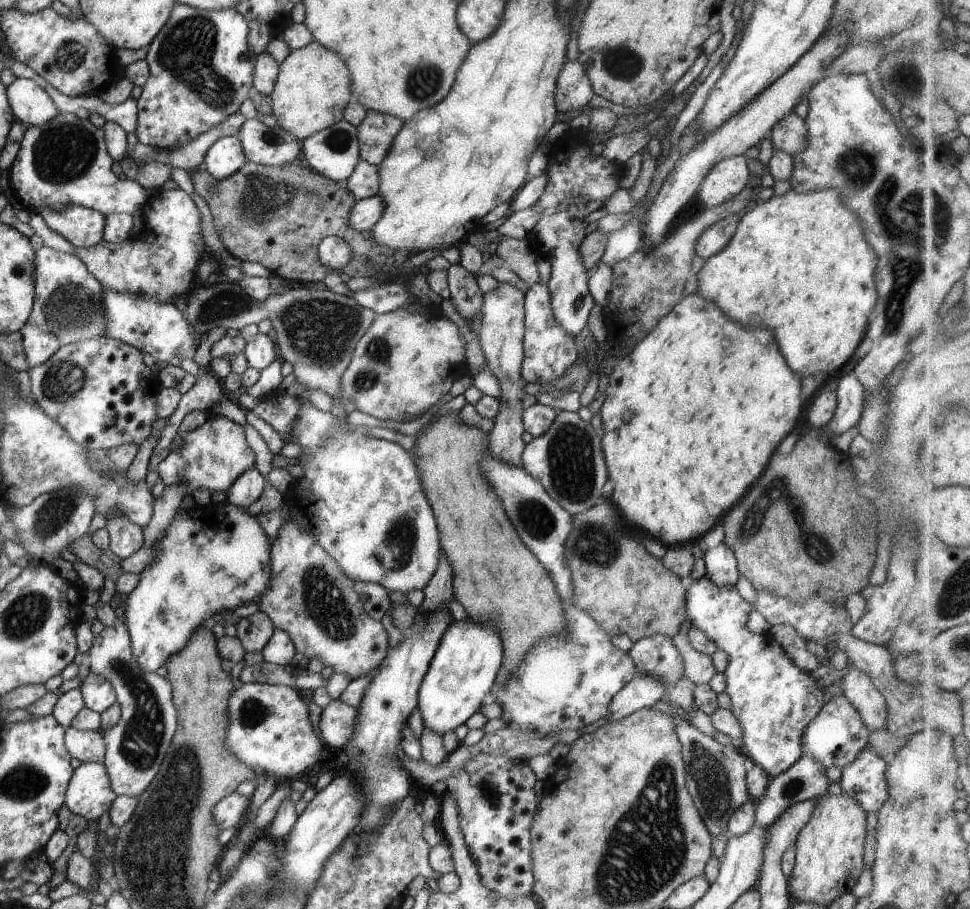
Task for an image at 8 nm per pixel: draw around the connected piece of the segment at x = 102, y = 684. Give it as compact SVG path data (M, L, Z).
M87 673L77 687L81 690L84 707L89 710L101 713L116 702L113 687L105 680L104 676Z

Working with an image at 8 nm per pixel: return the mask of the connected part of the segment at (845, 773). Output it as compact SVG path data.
M867 744L851 764L842 768L839 781L842 792L855 800L866 814L878 812L887 800L887 761L871 752Z

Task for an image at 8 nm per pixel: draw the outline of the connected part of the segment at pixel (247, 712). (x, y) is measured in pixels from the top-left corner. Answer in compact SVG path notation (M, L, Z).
M265 683L241 684L227 700L229 732L223 742L227 750L247 768L263 770L275 778L292 779L318 762L321 746L304 698L296 689Z

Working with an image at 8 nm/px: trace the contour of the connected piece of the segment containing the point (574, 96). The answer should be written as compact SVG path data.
M565 60L563 68L559 70L559 76L555 80L556 112L571 112L585 106L593 96L590 80L585 74L585 68L576 60Z

